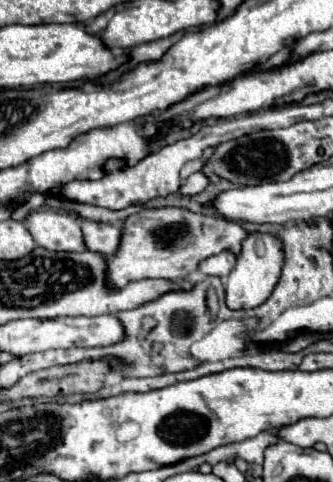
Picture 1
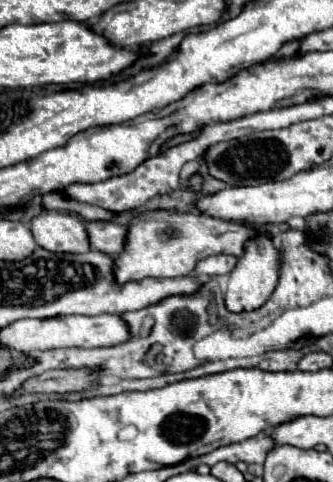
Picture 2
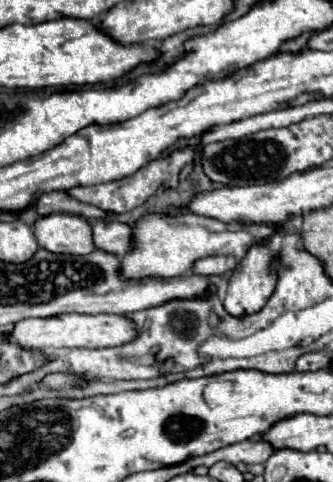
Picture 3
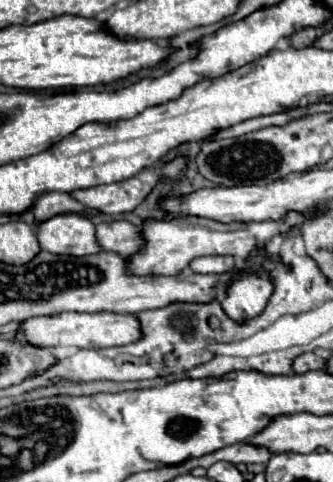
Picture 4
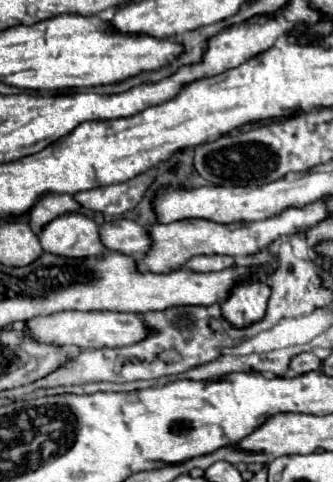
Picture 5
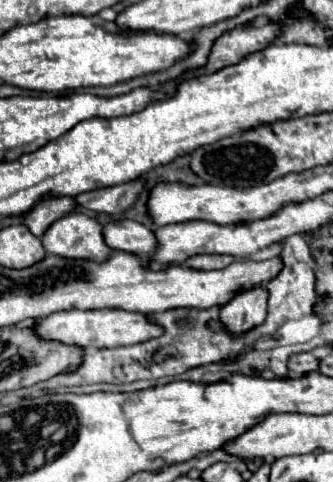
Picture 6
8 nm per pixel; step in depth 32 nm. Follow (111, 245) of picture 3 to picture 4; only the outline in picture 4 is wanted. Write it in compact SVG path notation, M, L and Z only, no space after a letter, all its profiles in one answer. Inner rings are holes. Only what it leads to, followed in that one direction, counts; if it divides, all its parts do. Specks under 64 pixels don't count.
M126 220L96 224L96 240L104 250L116 252L122 258L138 252L140 246L142 246L138 226L134 226Z

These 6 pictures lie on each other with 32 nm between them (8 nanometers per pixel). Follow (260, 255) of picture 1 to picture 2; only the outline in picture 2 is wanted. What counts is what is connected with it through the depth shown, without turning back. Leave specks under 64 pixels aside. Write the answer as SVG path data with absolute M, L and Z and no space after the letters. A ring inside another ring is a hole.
M256 234L244 244L244 254L238 258L236 268L230 272L226 290L226 308L232 312L260 308L274 292L278 276L280 276L280 250L274 246L272 236Z

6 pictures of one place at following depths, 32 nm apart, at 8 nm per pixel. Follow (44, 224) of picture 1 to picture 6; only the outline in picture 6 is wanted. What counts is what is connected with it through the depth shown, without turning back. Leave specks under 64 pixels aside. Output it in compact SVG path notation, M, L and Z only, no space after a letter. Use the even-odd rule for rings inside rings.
M78 212L52 222L42 234L42 244L48 254L62 258L90 258L102 262L112 254L104 244L102 226L94 218Z

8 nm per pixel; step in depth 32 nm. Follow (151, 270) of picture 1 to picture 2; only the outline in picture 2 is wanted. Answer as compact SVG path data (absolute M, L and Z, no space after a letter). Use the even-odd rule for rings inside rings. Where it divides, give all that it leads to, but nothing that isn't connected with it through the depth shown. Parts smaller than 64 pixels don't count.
M178 210L140 212L128 224L128 244L124 244L124 252L114 258L112 274L118 284L142 278L190 276L196 264L212 254L242 256L244 242L252 236L256 236L256 232L246 228L242 222L228 222L206 214Z

